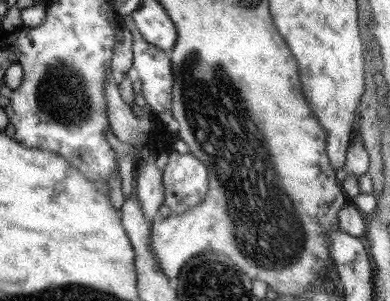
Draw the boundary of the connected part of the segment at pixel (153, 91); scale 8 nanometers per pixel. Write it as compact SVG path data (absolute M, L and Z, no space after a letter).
M141 37L133 39L133 68L142 81L142 93L153 116L172 107L173 77L171 59L162 49Z

